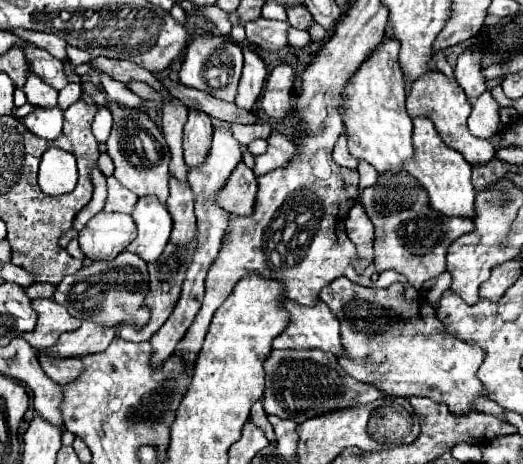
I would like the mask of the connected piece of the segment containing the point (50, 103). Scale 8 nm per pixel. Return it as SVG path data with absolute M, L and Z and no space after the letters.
M29 72L23 90L27 94L27 100L33 106L39 106L39 108L53 108L53 106L57 106L57 90L53 86L45 84L35 72Z

